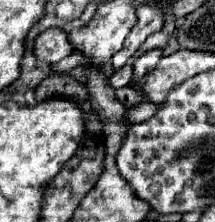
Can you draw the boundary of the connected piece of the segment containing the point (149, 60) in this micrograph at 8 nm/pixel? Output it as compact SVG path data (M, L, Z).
M154 48L154 50L144 52L144 54L136 60L136 64L134 64L134 78L142 78L142 76L146 76L148 70L152 70L152 68L156 66L156 62L160 60L162 54L164 54L162 48Z

